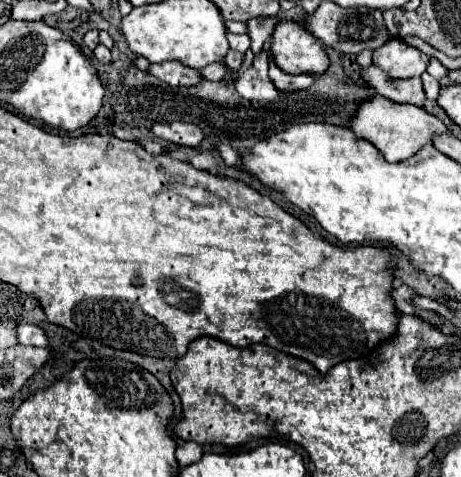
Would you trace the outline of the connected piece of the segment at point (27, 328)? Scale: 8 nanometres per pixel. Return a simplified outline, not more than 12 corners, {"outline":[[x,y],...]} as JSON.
{"outline":[[19,325],[19,343],[47,347],[49,337],[37,325]]}

